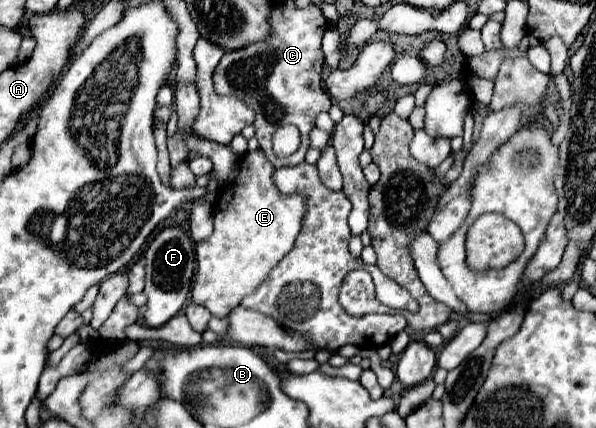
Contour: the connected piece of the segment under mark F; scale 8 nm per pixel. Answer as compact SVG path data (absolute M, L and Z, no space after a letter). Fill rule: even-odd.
M166 227L150 241L144 259L146 259L144 293L148 295L148 311L144 313L144 321L148 327L162 327L182 309L188 297L190 281L194 275L194 245L184 227Z

